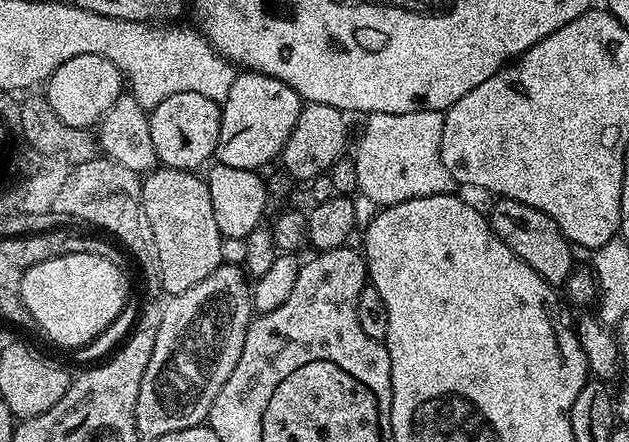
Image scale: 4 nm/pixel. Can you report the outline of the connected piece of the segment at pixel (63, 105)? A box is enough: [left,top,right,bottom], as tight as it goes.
[44,55,123,131]

